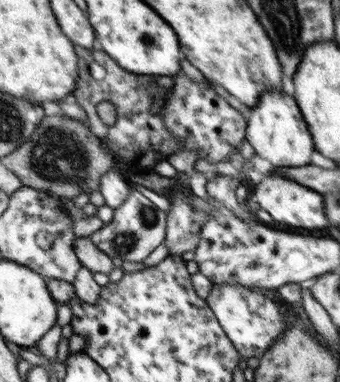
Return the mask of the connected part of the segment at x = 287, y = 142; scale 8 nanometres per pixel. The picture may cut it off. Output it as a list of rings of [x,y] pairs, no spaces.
[[[270,89],[262,94],[251,111],[245,139],[254,147],[256,154],[268,159],[276,168],[296,168],[310,164],[310,157],[315,150],[314,140],[293,95],[284,93],[282,89]]]

